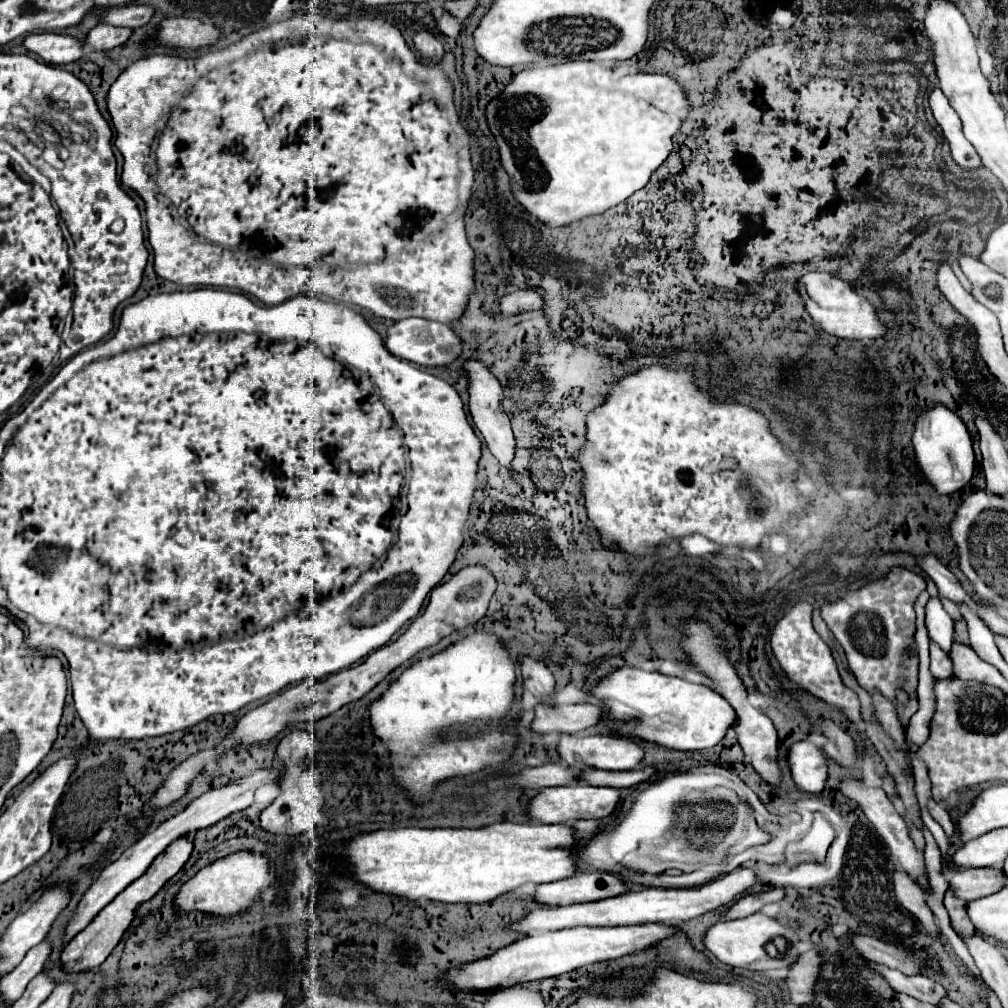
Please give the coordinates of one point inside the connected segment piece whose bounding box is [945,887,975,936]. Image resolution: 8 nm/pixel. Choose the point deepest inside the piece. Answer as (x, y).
(957, 908)

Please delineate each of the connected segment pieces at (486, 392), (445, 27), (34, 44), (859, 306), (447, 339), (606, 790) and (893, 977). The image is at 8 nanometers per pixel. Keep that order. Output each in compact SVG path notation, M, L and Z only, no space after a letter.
M469 359L465 363L465 369L469 373L469 413L473 417L473 423L477 425L477 429L481 431L489 451L499 459L499 463L509 471L513 473L513 457L515 457L515 437L513 437L513 431L511 431L511 423L509 423L509 417L503 409L503 387L499 385L499 381L491 375L491 371L481 363L481 361L475 361L475 359Z
M441 1L435 3L433 15L435 15L437 25L439 25L439 31L441 31L443 35L447 35L447 37L457 37L457 35L459 35L461 23L459 23L453 15L449 15L449 11L443 9L443 3L441 3Z
M37 33L25 39L25 47L37 53L45 63L61 67L73 63L85 55L85 45L81 39L59 33Z
M807 273L803 277L803 283L797 283L797 289L805 301L805 307L813 321L825 331L841 339L879 339L889 333L889 327L885 321L879 319L877 309L855 291L853 283L829 275L829 273Z
M417 317L401 319L389 327L387 349L393 355L407 359L421 367L445 367L445 365L453 363L455 359L459 359L459 355L463 353L461 339L455 335L455 331L449 325L429 321L429 319L417 319Z
M575 783L565 787L547 787L529 803L529 817L541 823L569 823L577 819L603 819L613 815L615 807L621 803L621 789L613 787L593 787L587 783Z
M867 961L867 965L869 965L875 973L883 975L885 981L887 981L895 991L899 991L899 993L909 993L911 997L915 997L915 999L919 999L919 1001L933 1003L933 1005L939 1005L939 999L947 997L947 989L945 989L939 981L935 981L935 979L931 979L931 977L927 977L927 975L905 977L903 973L893 971L893 969L887 969L885 965L877 965L877 963L873 963L873 961Z

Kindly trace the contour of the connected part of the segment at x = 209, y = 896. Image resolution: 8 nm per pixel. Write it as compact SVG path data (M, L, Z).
M239 851L221 861L215 861L213 865L201 869L193 879L189 879L177 893L175 905L179 911L199 909L203 913L233 915L239 913L241 909L247 909L253 903L253 899L261 891L265 891L271 883L273 883L271 861L251 851Z

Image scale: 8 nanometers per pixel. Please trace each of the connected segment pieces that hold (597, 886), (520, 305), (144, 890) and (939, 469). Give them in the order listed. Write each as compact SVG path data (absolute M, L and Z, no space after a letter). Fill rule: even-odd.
M587 871L587 873L577 873L563 881L539 885L537 901L557 907L569 903L597 901L611 895L623 895L625 891L627 885L621 879L621 875L607 873L607 871Z
M517 289L515 293L509 293L501 299L501 311L505 315L513 315L513 313L523 313L523 311L531 311L531 309L541 309L545 305L543 295L535 289Z
M177 839L171 847L167 847L165 853L161 853L153 865L147 869L147 873L143 877L139 877L135 883L131 883L123 893L119 893L81 933L77 933L65 947L61 961L65 963L65 967L69 971L85 971L85 969L93 969L99 967L109 955L111 951L117 947L117 943L121 941L121 937L125 935L125 931L129 929L129 925L135 919L135 911L141 903L149 901L173 875L177 875L181 871L181 867L185 865L185 861L189 859L193 851L193 843L191 839Z
M935 405L933 409L923 411L915 425L913 447L915 447L915 459L917 459L919 469L937 489L937 493L941 495L955 493L971 481L973 471L975 471L973 441L965 423L951 409L943 405Z

